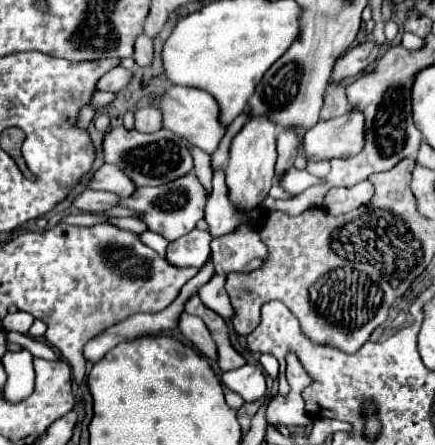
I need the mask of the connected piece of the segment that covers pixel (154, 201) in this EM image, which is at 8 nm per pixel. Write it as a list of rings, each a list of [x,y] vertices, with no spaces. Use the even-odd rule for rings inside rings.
[[[189,172],[189,174],[169,182],[169,184],[141,186],[129,198],[121,198],[117,202],[117,206],[139,212],[141,214],[139,220],[145,222],[151,232],[157,232],[165,240],[173,242],[175,238],[181,238],[181,236],[185,236],[187,232],[191,232],[195,228],[195,224],[203,218],[205,202],[207,202],[205,188],[197,182],[197,176],[193,172]]]

